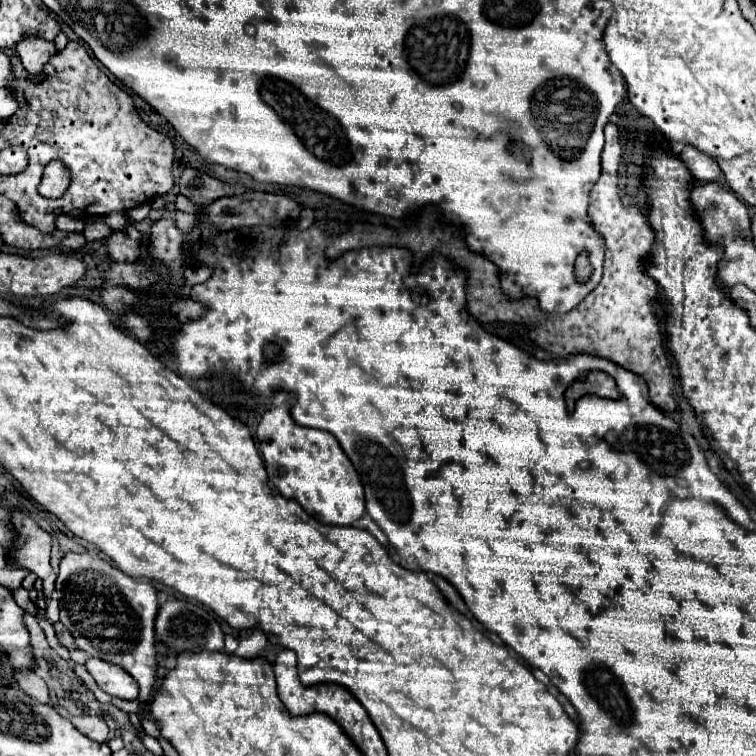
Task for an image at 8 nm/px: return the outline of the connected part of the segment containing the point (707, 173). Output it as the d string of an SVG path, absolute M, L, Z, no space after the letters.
M685 145L681 151L681 159L699 181L717 181L721 177L717 161L707 153L701 153L701 149L691 149L691 145Z

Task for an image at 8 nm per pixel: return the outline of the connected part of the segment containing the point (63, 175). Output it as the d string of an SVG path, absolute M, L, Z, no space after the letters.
M51 161L45 167L43 181L39 183L39 191L43 193L43 197L57 199L65 193L67 185L69 185L69 171L63 167L61 161Z

